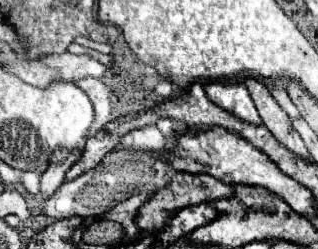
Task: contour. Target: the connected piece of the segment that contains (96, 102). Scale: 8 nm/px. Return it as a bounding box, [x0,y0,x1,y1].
[75,79,111,135]

